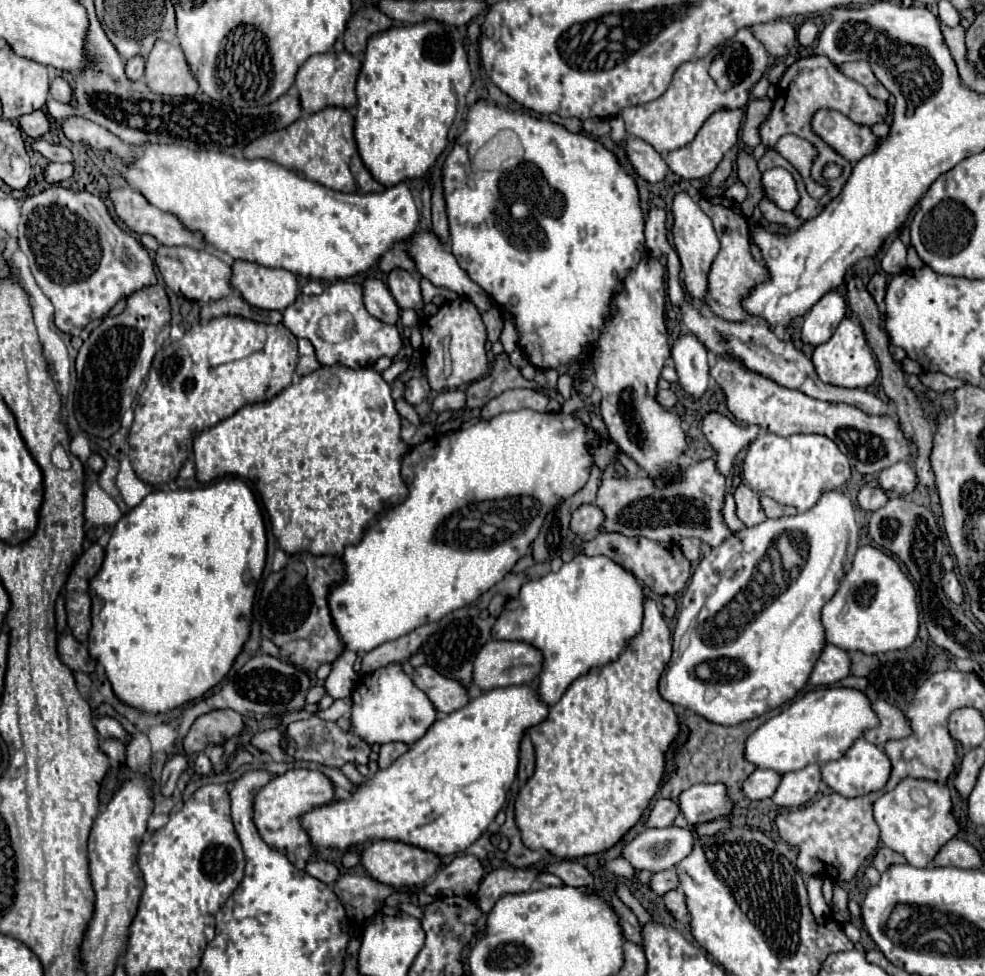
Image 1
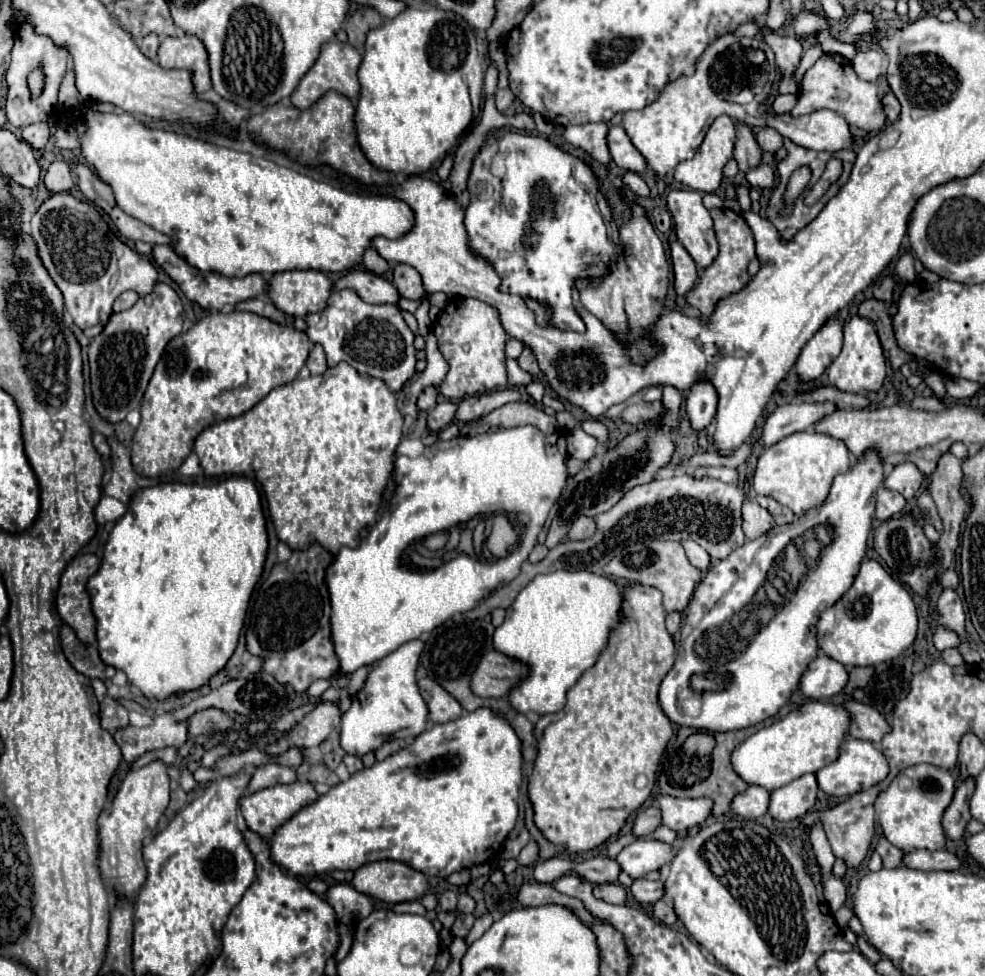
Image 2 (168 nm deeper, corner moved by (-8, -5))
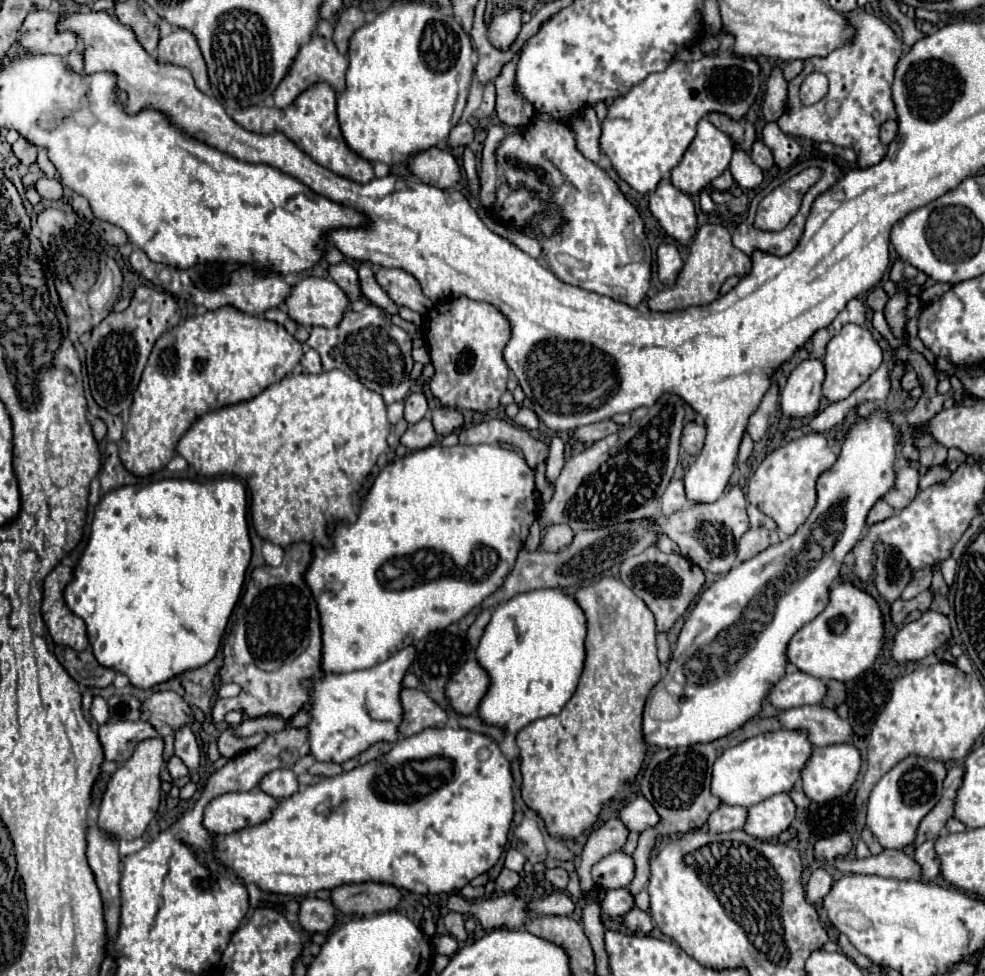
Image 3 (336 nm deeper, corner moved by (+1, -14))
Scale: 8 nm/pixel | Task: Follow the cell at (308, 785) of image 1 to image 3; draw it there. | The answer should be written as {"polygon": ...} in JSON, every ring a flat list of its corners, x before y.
{"polygon":[[263,790,227,792,205,806,203,826,211,834,227,834,245,826,261,824,275,808,275,798]]}

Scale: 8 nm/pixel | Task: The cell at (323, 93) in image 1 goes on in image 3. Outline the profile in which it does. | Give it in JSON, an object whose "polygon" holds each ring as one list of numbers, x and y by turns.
{"polygon":[[313,34,313,38,303,44,287,72,287,76,281,80,281,84,277,86,277,90,273,92,273,100,277,108,287,108,303,90,307,90,309,86,317,84,317,82,327,82,331,84,337,92,341,92,345,88,345,72,347,72,349,60,345,56,341,56,333,44,333,40,323,38,319,34]]}

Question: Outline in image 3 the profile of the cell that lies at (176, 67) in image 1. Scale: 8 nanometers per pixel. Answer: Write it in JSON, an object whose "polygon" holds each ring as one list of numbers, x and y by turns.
{"polygon":[[175,28,171,34,163,36,159,42,159,62,171,62,177,66,187,68,195,84,201,92,209,92,209,78,207,78,207,66,201,56,201,50,197,46,195,36,185,28]]}

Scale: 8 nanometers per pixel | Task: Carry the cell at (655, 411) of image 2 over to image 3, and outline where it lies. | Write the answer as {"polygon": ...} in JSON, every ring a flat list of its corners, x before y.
{"polygon":[[601,420,601,422,595,422,595,424,589,424,589,426,579,426,573,436,575,440,579,440,581,444,585,442,595,442,595,440,601,440,603,436,609,436,613,432,617,432,619,426,613,422,613,420]]}

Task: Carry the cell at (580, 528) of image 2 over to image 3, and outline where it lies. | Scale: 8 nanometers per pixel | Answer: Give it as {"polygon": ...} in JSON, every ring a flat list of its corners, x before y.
{"polygon":[[553,524,553,526,545,528,541,546,547,552,559,552,561,548,569,546,571,540,573,540,573,530,567,524]]}

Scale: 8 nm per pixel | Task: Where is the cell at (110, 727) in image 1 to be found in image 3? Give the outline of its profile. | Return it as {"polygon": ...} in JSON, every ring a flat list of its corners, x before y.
{"polygon":[[101,696,93,698,93,706,91,706,91,716,97,724,105,724,109,720,109,708,107,702]]}

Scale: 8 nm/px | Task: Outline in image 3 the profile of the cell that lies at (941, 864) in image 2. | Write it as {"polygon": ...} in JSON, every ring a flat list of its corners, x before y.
{"polygon":[[883,850,881,854,867,856,867,858,837,858,835,866,841,872,855,872,855,874,877,874,885,878,909,880,919,876,919,866,915,864,913,856,903,854,901,850]]}

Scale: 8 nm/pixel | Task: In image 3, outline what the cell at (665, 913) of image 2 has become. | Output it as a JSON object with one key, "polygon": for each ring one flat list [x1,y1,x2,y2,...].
{"polygon":[[631,908,625,916,623,916,623,924,635,932,635,934,649,934,653,930,653,922,651,916,639,908]]}

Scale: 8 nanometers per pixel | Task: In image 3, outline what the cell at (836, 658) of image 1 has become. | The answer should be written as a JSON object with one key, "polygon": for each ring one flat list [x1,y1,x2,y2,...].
{"polygon":[[787,670,787,674,771,688,767,694,767,700,777,710,797,708,805,704,821,704,821,700,827,694,825,682,821,682,815,676,809,676,801,670]]}

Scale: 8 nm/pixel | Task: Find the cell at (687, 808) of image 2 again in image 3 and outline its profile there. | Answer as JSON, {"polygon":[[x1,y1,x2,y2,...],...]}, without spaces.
{"polygon":[[637,796,635,800,631,800,629,804,625,804,619,810,619,820,623,820,623,824,631,832,643,832,643,830,655,826,659,822,659,816,657,816,655,808,643,796]]}

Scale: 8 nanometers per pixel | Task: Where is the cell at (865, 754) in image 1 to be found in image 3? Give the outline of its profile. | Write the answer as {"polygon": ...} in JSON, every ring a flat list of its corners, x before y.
{"polygon":[[831,744,825,748,813,748,813,752,801,772,803,792,813,802,827,802,827,800,839,798,857,780,859,768,861,768,861,756,853,744]]}

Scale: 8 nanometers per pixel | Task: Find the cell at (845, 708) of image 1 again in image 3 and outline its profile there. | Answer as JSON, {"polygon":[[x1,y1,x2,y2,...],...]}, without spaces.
{"polygon":[[787,728,753,736,729,748,715,760,711,794,719,796,721,804,749,808,775,794,789,792,799,780,801,768,811,756,811,748,813,746,807,744,807,736,803,736,803,732,791,732]]}

